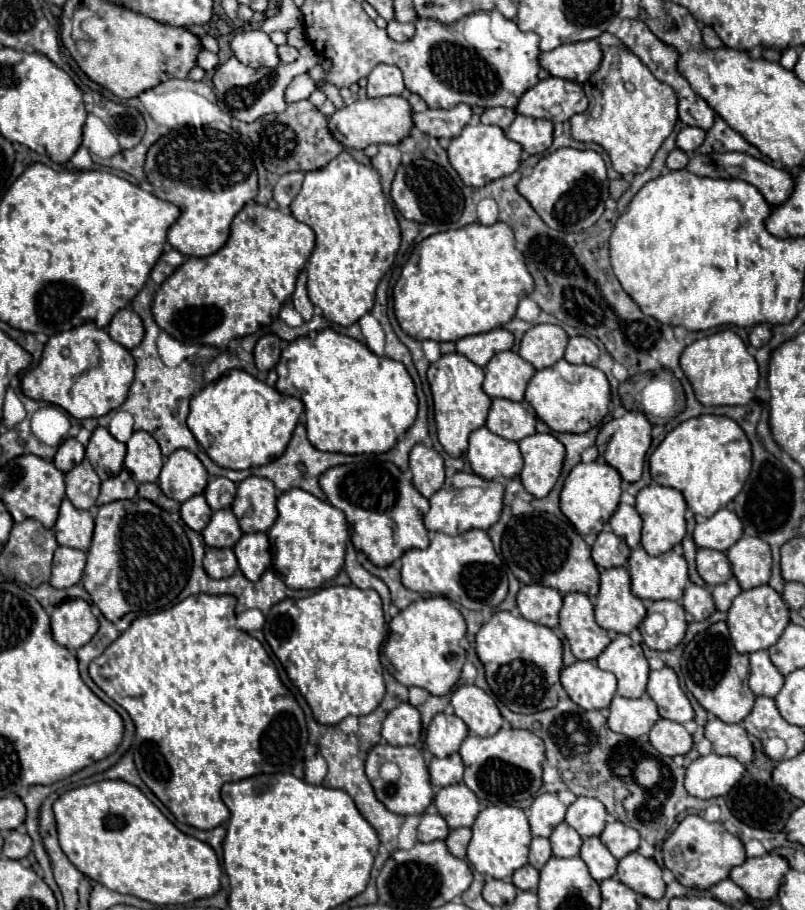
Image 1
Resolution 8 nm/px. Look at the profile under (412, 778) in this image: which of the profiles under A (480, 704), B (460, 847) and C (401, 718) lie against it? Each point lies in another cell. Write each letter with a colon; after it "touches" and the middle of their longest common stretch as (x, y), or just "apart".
A: apart
B: apart
C: touches (398, 745)

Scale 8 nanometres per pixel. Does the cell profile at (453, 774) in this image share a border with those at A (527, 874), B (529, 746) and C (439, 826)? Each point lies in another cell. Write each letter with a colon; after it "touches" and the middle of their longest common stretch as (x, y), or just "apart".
A: apart
B: touches (463, 765)
C: apart

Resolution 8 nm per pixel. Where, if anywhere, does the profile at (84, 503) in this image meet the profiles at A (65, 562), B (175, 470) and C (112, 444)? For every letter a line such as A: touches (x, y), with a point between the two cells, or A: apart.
A: apart
B: apart
C: touches (93, 468)

